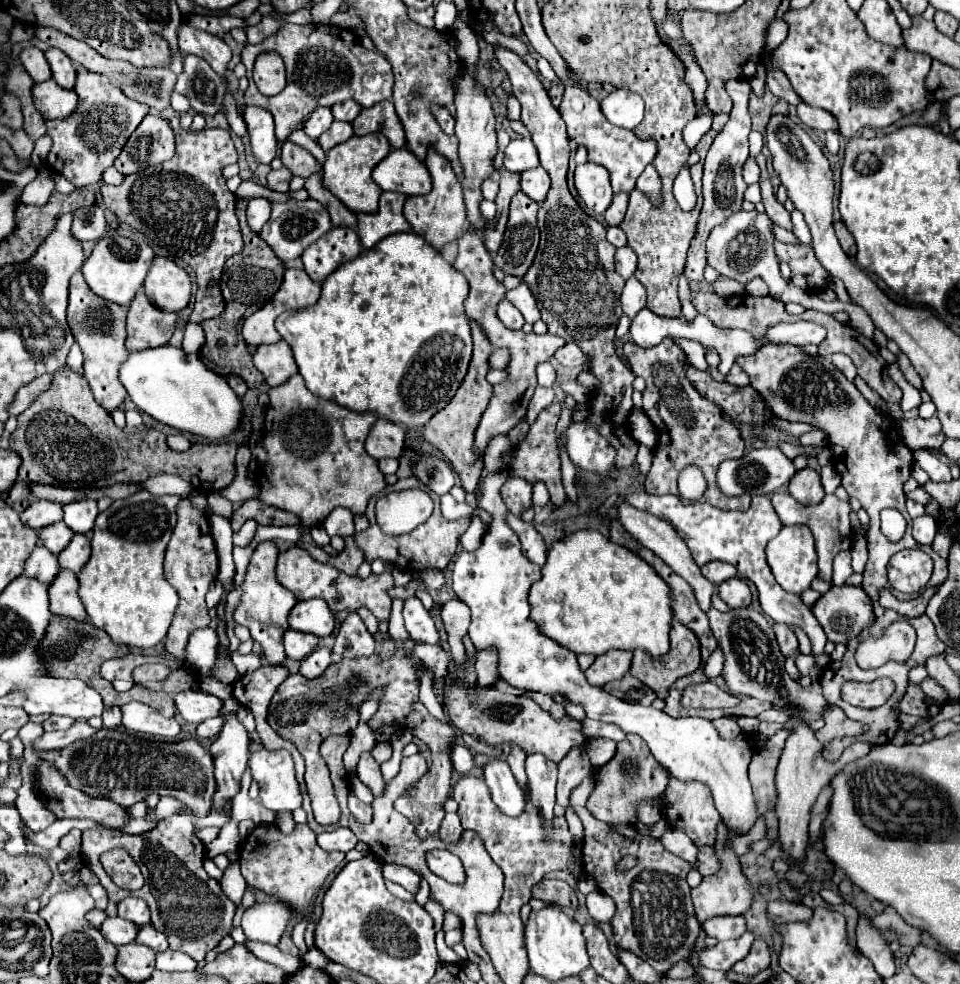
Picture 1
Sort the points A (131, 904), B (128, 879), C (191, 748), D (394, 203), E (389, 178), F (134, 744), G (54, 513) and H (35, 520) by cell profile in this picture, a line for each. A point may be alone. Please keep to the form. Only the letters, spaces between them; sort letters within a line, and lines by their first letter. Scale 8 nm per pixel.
A
B
C F
D
E
G H

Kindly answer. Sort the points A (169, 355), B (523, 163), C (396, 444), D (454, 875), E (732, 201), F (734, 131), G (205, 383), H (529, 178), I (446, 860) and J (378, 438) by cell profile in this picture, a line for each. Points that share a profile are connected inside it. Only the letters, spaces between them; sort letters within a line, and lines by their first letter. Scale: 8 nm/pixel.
A G
B
C J
D I
E F
H

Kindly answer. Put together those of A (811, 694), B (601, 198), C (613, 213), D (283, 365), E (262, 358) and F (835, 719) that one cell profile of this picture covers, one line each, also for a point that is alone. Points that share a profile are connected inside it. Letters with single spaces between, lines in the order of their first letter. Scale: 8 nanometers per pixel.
A
B
C
D E
F

